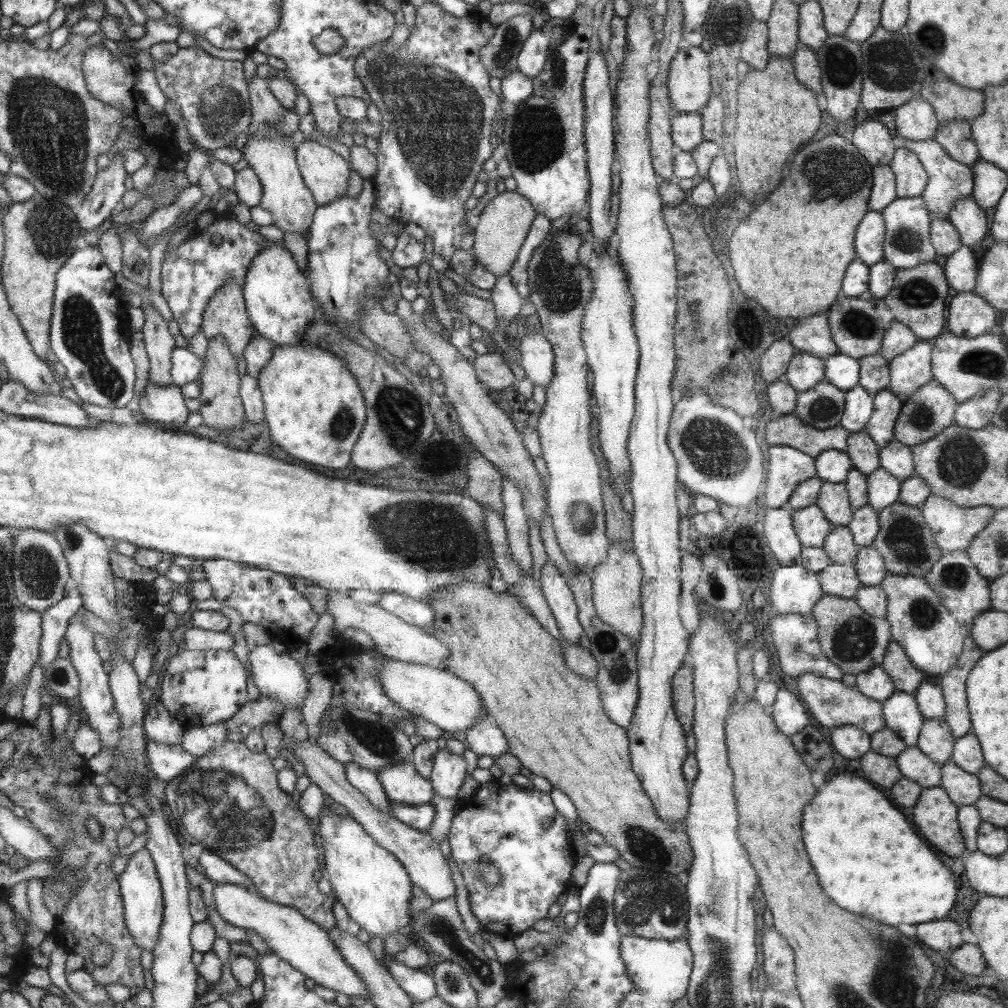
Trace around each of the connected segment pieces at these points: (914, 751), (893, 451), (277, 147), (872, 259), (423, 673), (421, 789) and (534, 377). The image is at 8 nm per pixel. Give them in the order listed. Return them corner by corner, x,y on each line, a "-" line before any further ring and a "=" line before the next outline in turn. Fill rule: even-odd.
917,746
907,747
907,750
895,759
899,760
900,772
903,772
908,780
916,781
924,789
940,787
942,766
936,764
=
893,441
879,450
882,467
901,482
911,479
915,474
915,461
912,450
907,445
=
299,130
289,137
283,137
278,131
270,131
267,136
271,137
250,136
246,144
246,156
243,156
263,186
263,197
259,205
272,213
274,225
278,229
304,234
314,223
315,212
318,210
318,202
303,179
298,154
295,152
307,138
=
870,210
856,232
856,252
864,264
873,265
883,260
886,224
883,214
=
384,657
383,667
380,668
377,679
382,681
383,691
402,709
408,713
422,717
448,732
460,732
478,723
484,716
484,706
479,691
455,673
446,668
432,665
414,664
401,660
=
411,759
382,767
377,775
390,801
423,805
435,796
434,785
419,773
=
534,327
530,334
522,333
518,342
521,367
533,384
547,387
554,374
554,351
541,327

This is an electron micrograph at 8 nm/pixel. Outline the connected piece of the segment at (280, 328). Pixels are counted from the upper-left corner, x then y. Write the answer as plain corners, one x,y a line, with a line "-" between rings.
269,242
268,246
255,256
244,276
244,296
247,313
257,334
277,345
295,345
304,342
302,336
314,322
314,300
308,282
300,272
296,260
284,245

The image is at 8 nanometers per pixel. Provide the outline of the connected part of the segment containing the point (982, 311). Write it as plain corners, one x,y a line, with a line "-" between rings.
955,292
948,309
948,330
959,337
988,333
996,324
996,310
989,301
974,292

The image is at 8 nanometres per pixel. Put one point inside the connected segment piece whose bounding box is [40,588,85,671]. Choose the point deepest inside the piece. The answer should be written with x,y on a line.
57,619

